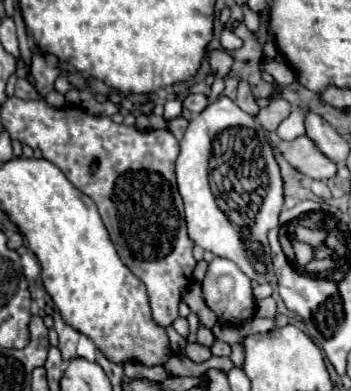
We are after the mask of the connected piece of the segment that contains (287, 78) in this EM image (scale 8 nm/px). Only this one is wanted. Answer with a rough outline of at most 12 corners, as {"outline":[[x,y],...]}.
{"outline":[[270,57],[262,59],[262,69],[268,71],[278,85],[290,85],[294,71],[286,63]]}

